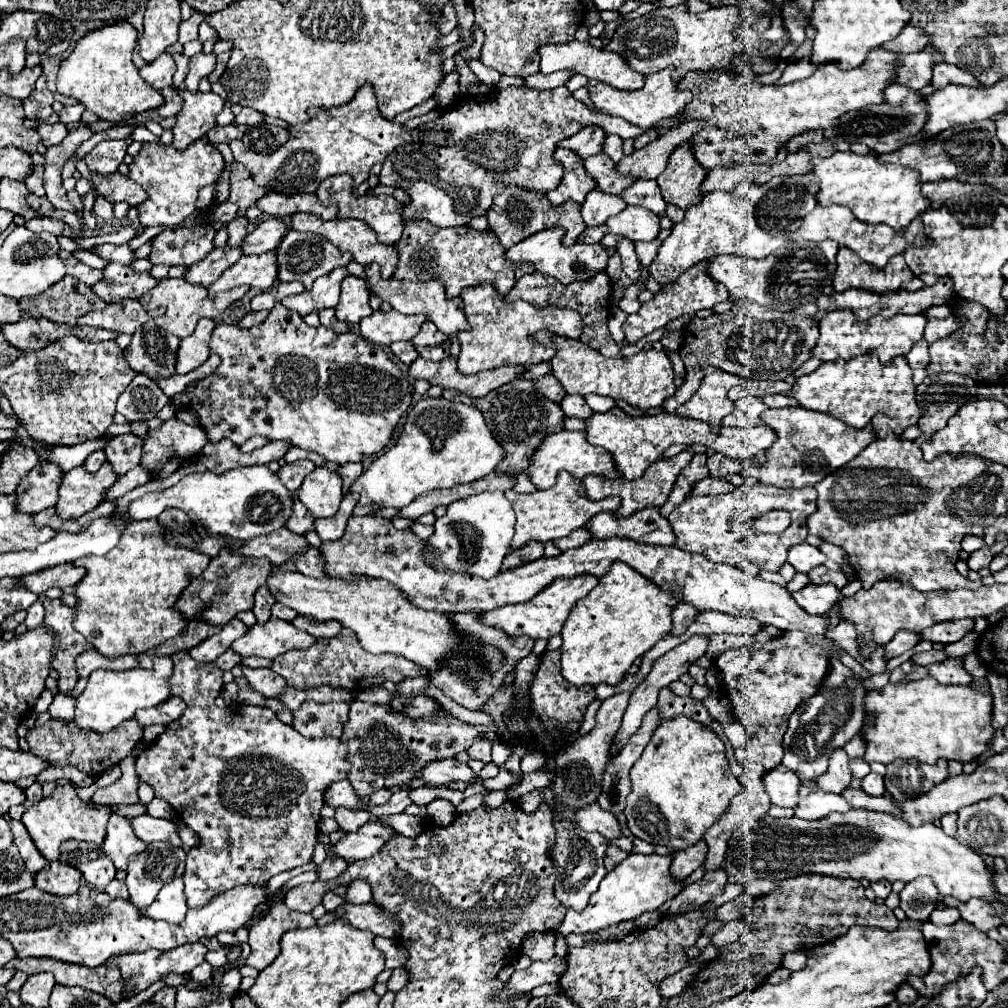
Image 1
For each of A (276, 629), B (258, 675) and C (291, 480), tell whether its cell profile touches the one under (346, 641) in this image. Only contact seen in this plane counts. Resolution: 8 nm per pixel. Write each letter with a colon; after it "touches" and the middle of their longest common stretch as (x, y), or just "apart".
A: touches (297, 648)
B: touches (279, 675)
C: apart

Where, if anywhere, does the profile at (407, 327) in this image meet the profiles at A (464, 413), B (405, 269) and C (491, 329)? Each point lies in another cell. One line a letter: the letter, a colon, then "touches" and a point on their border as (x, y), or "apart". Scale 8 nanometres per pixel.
A: apart
B: apart
C: apart

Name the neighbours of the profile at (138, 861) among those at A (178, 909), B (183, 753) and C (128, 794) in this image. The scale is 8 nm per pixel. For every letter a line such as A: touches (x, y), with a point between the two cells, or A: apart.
A: touches (159, 891)
B: touches (184, 865)
C: apart

